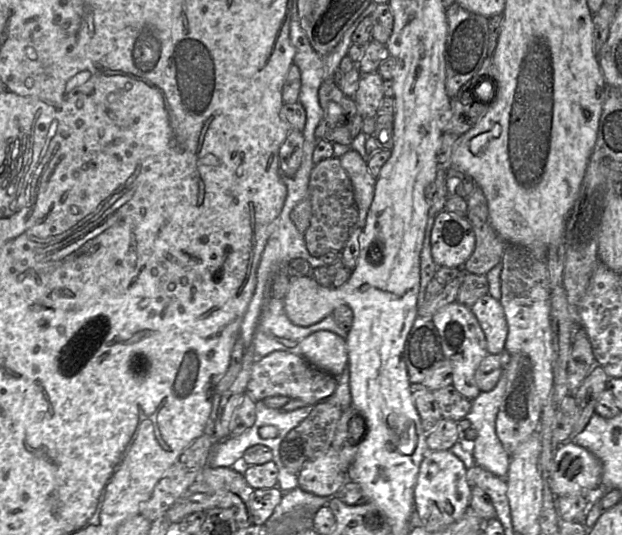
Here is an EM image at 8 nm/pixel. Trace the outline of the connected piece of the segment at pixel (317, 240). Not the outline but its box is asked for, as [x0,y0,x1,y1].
[304,157,358,258]

